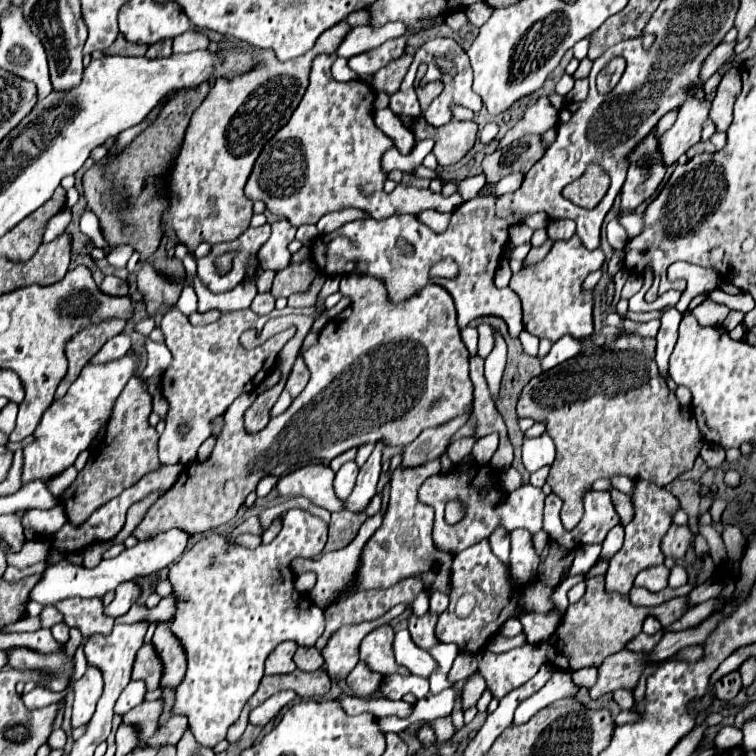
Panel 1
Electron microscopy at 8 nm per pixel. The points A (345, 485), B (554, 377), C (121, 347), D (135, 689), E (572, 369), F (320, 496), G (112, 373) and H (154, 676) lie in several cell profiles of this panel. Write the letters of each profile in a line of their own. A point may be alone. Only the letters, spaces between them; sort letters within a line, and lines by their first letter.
A
B E
C
D
F
G
H

